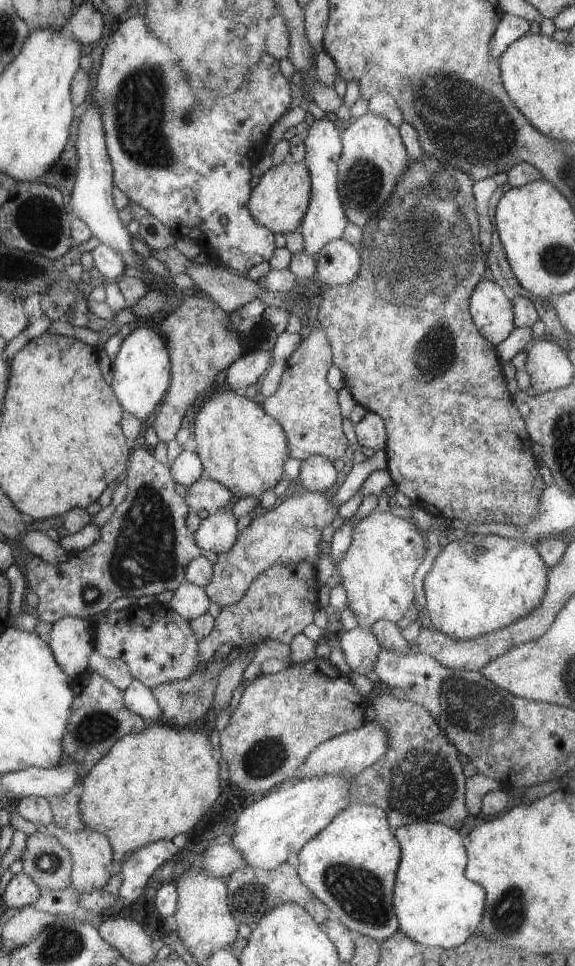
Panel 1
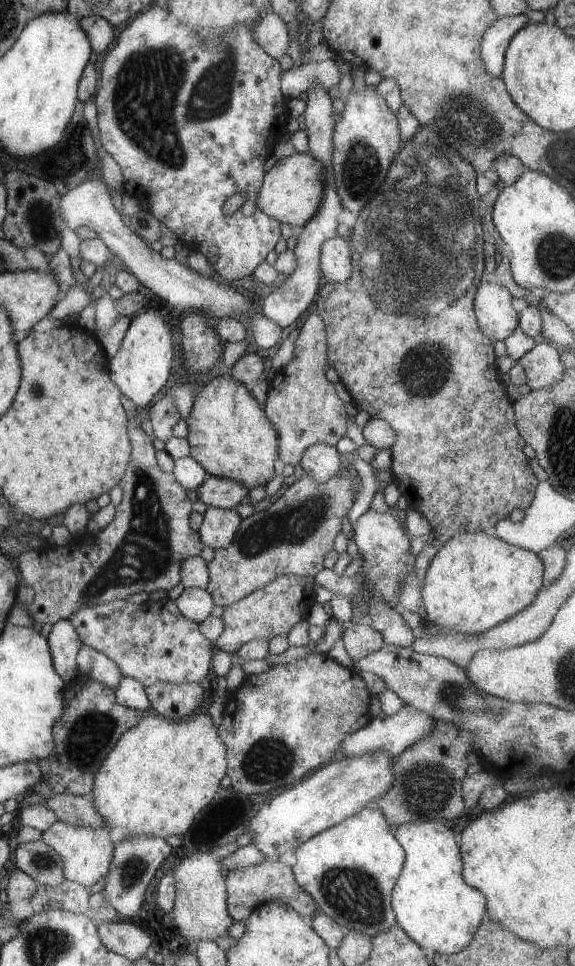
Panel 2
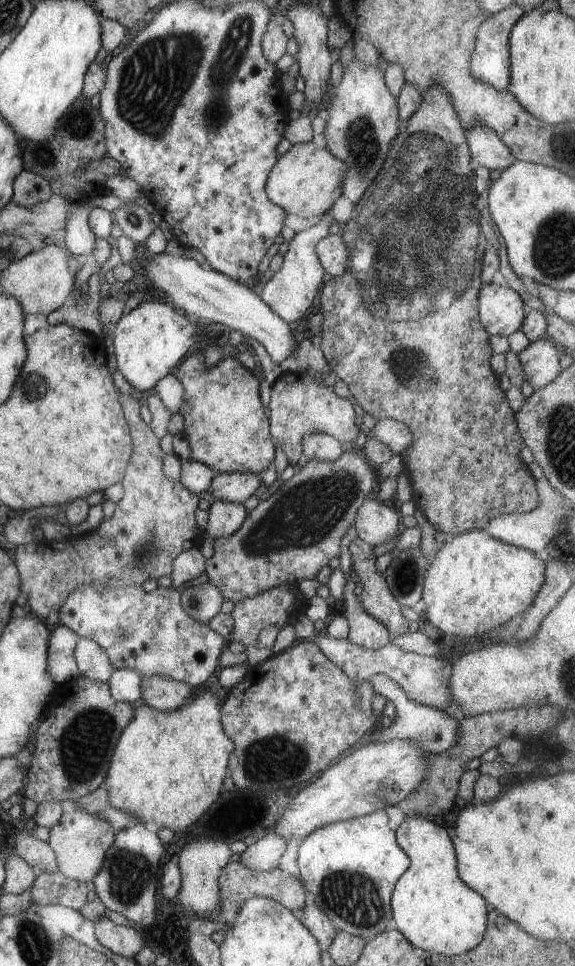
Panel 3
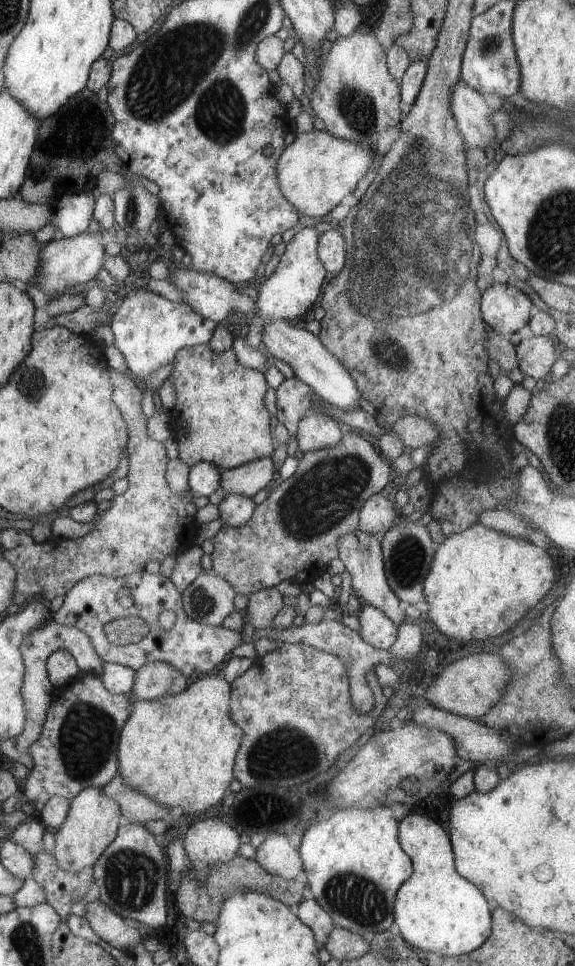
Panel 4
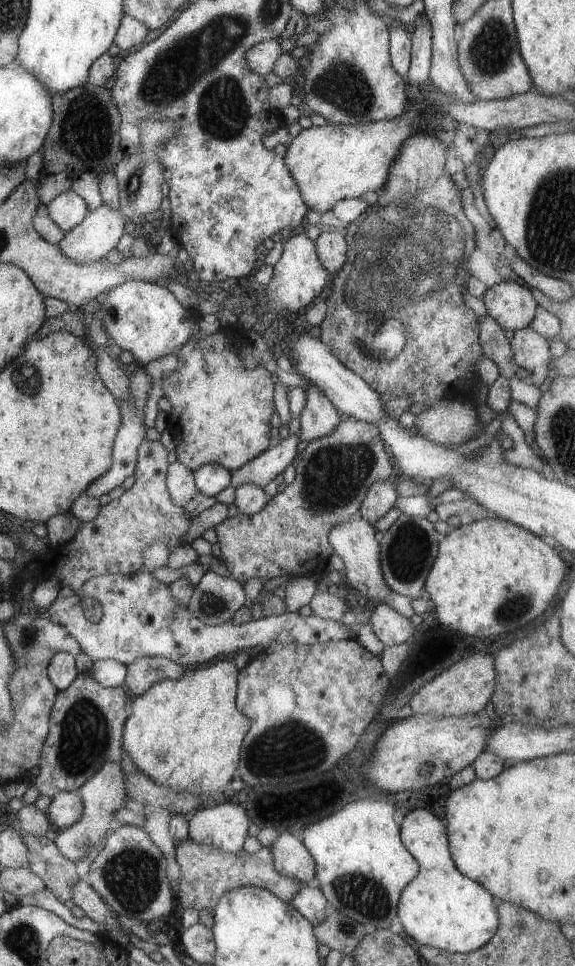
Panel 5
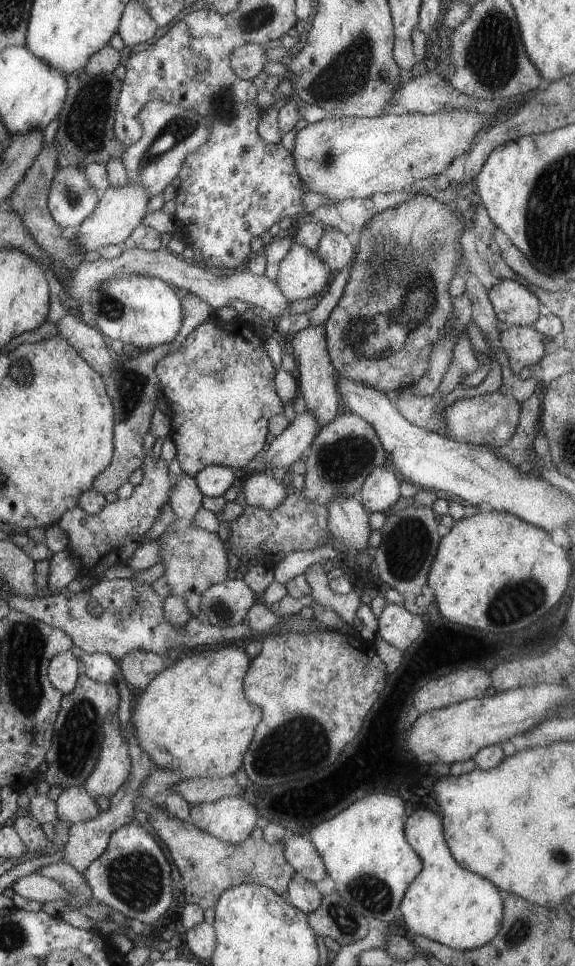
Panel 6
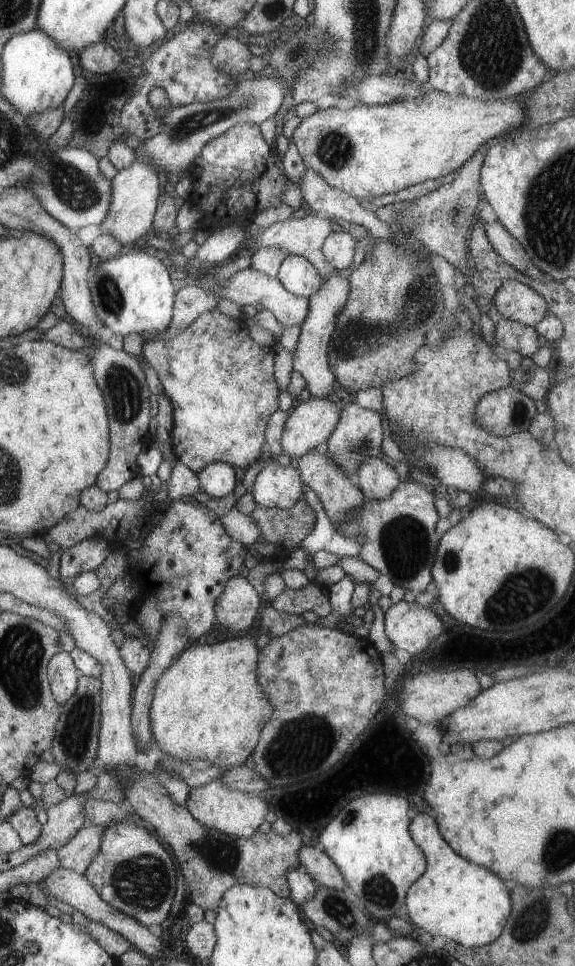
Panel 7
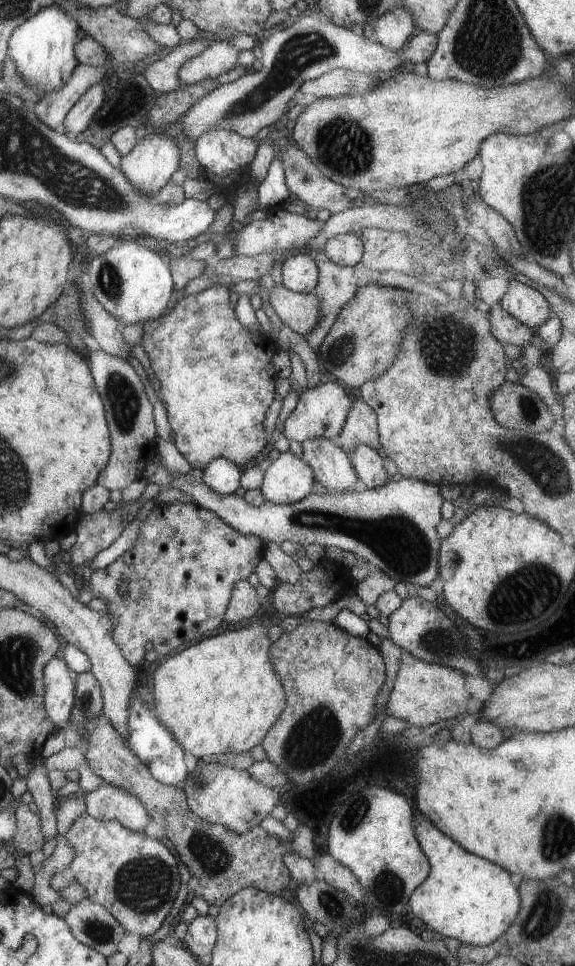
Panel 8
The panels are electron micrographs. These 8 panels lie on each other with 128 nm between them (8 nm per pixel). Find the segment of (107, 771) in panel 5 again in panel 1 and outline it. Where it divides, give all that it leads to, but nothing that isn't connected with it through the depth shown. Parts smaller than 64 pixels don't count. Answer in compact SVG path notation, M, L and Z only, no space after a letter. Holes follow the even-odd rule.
M52 822L42 829L42 832L53 836L61 846L65 846L71 856L71 886L80 893L90 893L93 890L101 889L114 872L112 862L112 848L109 839L94 830L81 829L80 831L66 831L64 828L57 828Z

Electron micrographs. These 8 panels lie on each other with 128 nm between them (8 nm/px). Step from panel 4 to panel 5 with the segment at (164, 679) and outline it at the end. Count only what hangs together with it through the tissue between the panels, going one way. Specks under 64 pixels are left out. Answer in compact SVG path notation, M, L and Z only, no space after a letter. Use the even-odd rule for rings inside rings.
M141 657L135 658L133 662L126 665L124 682L131 690L132 696L139 696L154 682L163 678L177 680L186 671L176 662L163 657Z

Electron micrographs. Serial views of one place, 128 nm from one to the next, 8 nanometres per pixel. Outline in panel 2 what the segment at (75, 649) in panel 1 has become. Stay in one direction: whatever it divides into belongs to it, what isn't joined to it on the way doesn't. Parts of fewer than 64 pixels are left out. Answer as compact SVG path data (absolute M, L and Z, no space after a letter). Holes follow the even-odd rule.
M69 619L55 621L46 639L53 670L64 683L72 681L73 678L80 674L75 655L79 652L82 643Z

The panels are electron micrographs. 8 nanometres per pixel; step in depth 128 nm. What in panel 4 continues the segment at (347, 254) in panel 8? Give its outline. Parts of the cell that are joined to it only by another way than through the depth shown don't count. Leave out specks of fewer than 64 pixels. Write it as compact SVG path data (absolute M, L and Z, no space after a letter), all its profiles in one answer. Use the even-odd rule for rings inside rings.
M329 229L318 236L317 256L329 276L343 268L345 245L340 231Z

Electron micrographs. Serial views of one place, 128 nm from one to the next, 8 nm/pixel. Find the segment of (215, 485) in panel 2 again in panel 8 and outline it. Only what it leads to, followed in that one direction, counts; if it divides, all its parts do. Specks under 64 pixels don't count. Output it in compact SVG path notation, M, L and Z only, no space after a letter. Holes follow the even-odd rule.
M328 381L308 390L303 389L299 393L296 406L281 424L280 432L288 441L294 440L299 444L305 442L307 438L332 439L339 434L351 403L351 398L347 396L345 388L339 382L335 384Z

